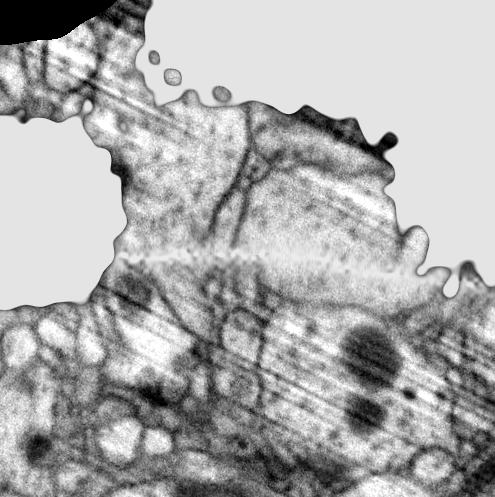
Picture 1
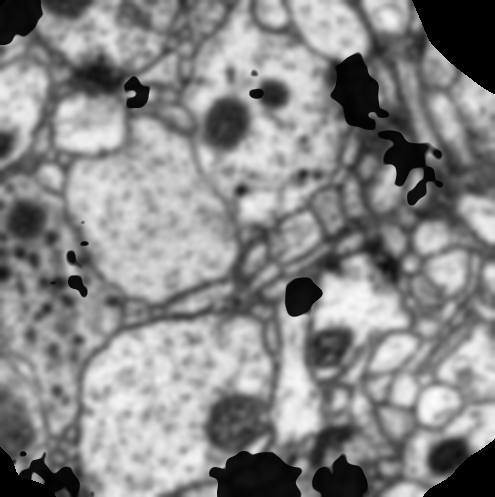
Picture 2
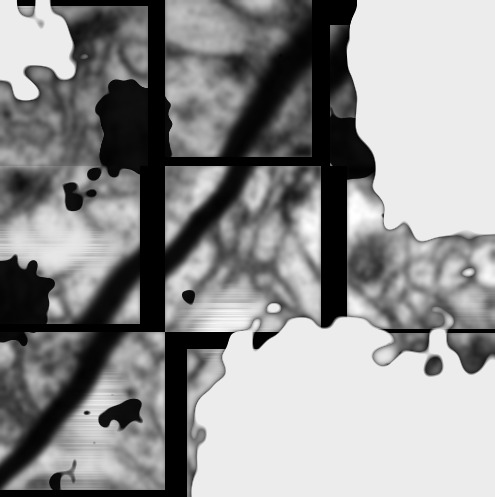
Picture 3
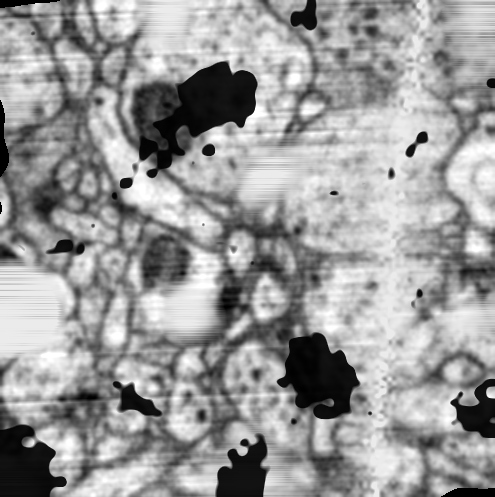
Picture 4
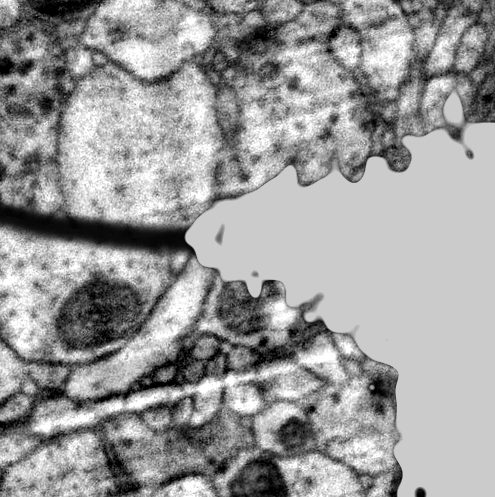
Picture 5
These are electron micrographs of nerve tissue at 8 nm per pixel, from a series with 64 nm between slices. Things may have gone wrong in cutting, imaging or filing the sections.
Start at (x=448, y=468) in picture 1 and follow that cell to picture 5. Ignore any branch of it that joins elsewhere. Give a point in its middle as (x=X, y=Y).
(x=346, y=44)

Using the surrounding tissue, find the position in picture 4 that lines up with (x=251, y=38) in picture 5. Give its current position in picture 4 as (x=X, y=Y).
(x=476, y=275)

